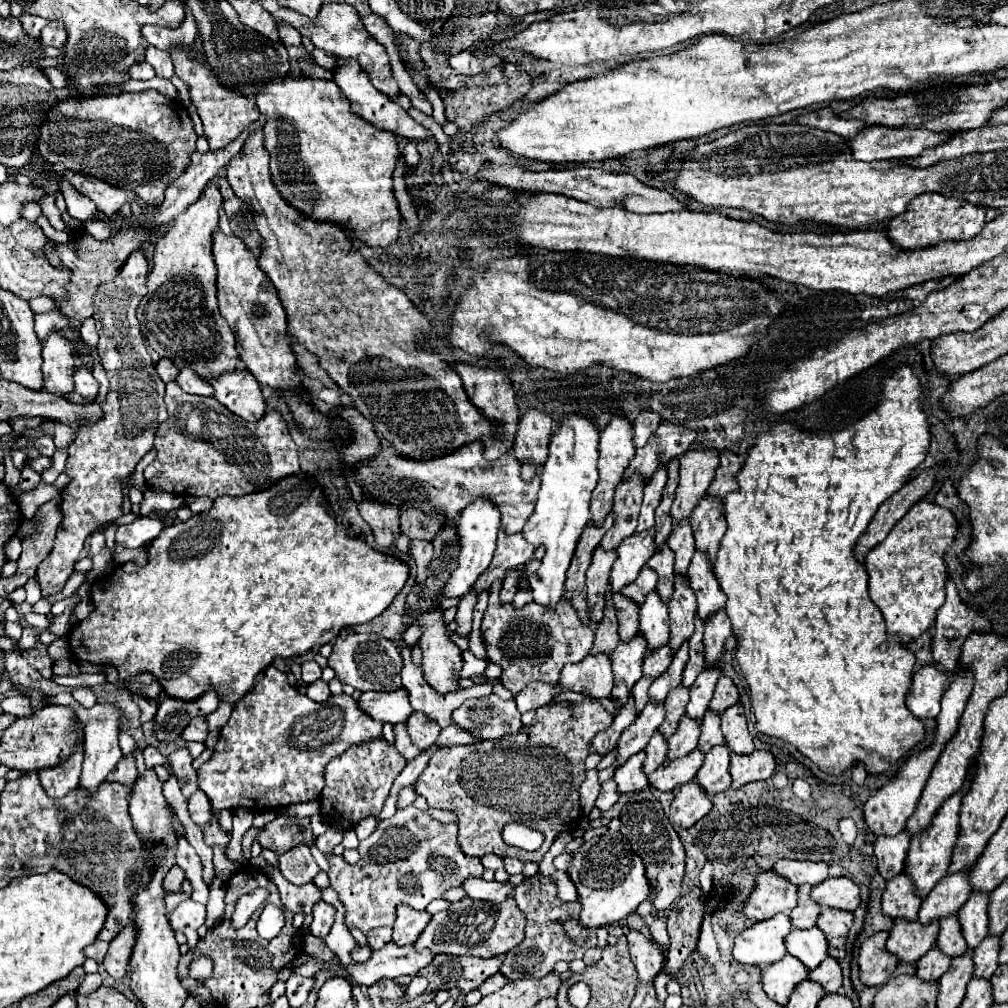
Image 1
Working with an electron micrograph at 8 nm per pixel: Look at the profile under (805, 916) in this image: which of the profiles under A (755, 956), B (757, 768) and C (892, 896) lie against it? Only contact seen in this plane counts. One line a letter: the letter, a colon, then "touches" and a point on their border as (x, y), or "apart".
A: touches (790, 921)
B: apart
C: apart

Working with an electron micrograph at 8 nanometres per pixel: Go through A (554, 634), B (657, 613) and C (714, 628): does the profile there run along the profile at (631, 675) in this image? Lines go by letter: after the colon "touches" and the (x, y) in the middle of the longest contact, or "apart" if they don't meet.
A: apart
B: touches (644, 641)
C: apart

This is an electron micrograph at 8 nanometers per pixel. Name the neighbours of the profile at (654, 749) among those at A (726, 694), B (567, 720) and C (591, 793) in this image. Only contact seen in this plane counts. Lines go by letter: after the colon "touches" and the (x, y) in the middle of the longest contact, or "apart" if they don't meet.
A: apart
B: apart
C: apart

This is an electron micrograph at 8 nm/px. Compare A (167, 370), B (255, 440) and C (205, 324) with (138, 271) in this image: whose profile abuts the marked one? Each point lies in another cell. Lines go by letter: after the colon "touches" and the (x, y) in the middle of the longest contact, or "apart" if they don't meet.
A: touches (158, 374)
B: touches (167, 417)
C: touches (138, 306)

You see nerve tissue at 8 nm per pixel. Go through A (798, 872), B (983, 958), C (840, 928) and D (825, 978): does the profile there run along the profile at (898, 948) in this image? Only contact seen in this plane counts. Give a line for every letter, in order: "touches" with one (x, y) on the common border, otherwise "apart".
A: apart
B: apart
C: apart
D: apart

